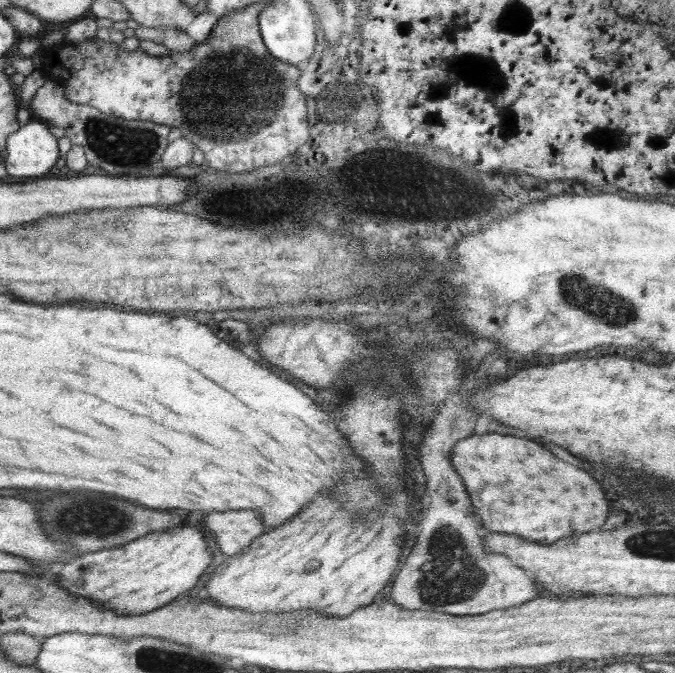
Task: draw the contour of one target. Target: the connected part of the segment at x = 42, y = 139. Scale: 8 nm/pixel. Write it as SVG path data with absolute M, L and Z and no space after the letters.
M32 117L26 124L18 128L7 138L7 159L6 170L10 176L44 176L50 172L50 168L55 168L58 154L58 141L56 136L50 133L50 125Z

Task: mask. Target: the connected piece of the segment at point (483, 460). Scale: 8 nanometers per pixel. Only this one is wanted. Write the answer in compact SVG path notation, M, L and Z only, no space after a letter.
M502 434L470 436L459 440L454 450L451 450L450 456L452 456L450 464L462 476L480 522L492 532L516 534L530 542L552 544L560 538L574 536L574 532L576 534L598 532L606 522L608 504L604 492L600 490L600 484L584 470L566 464L564 460L556 458L552 452L548 452L546 448L538 446L532 440L516 436L502 438Z

